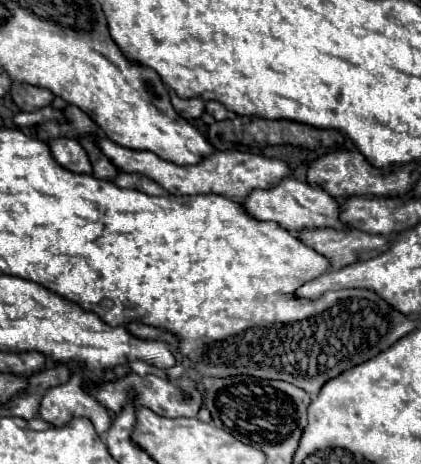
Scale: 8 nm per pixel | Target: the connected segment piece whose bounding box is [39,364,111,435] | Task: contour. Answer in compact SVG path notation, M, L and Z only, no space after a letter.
M75 364L73 370L67 385L53 387L43 395L39 415L53 425L65 425L75 417L87 417L101 435L111 427L111 415L99 401L81 389L85 369Z

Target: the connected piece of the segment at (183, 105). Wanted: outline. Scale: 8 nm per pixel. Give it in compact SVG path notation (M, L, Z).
M169 91L171 99L173 99L173 107L177 109L177 113L183 117L183 119L197 119L201 117L201 113L205 111L205 101L203 99L181 99L177 97L175 91Z

